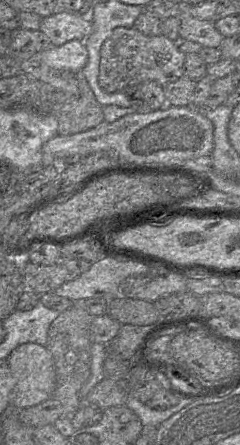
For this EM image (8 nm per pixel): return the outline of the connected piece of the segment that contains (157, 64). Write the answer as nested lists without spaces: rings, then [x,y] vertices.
[[[117,27],[101,46],[98,83],[108,93],[120,92],[128,86],[141,85],[147,81],[155,81],[165,86],[167,83],[174,82],[184,76],[185,55],[178,50],[173,41],[161,34],[147,36],[134,27]]]

